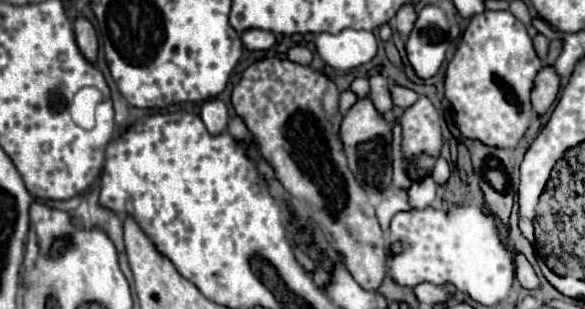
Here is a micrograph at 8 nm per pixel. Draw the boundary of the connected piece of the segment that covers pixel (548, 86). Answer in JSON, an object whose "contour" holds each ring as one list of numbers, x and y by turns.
{"contour":[[543,67,537,77,535,77,535,85,531,91,531,107,535,115,543,115,553,101,557,99,559,93,559,75,555,73,553,67]]}

